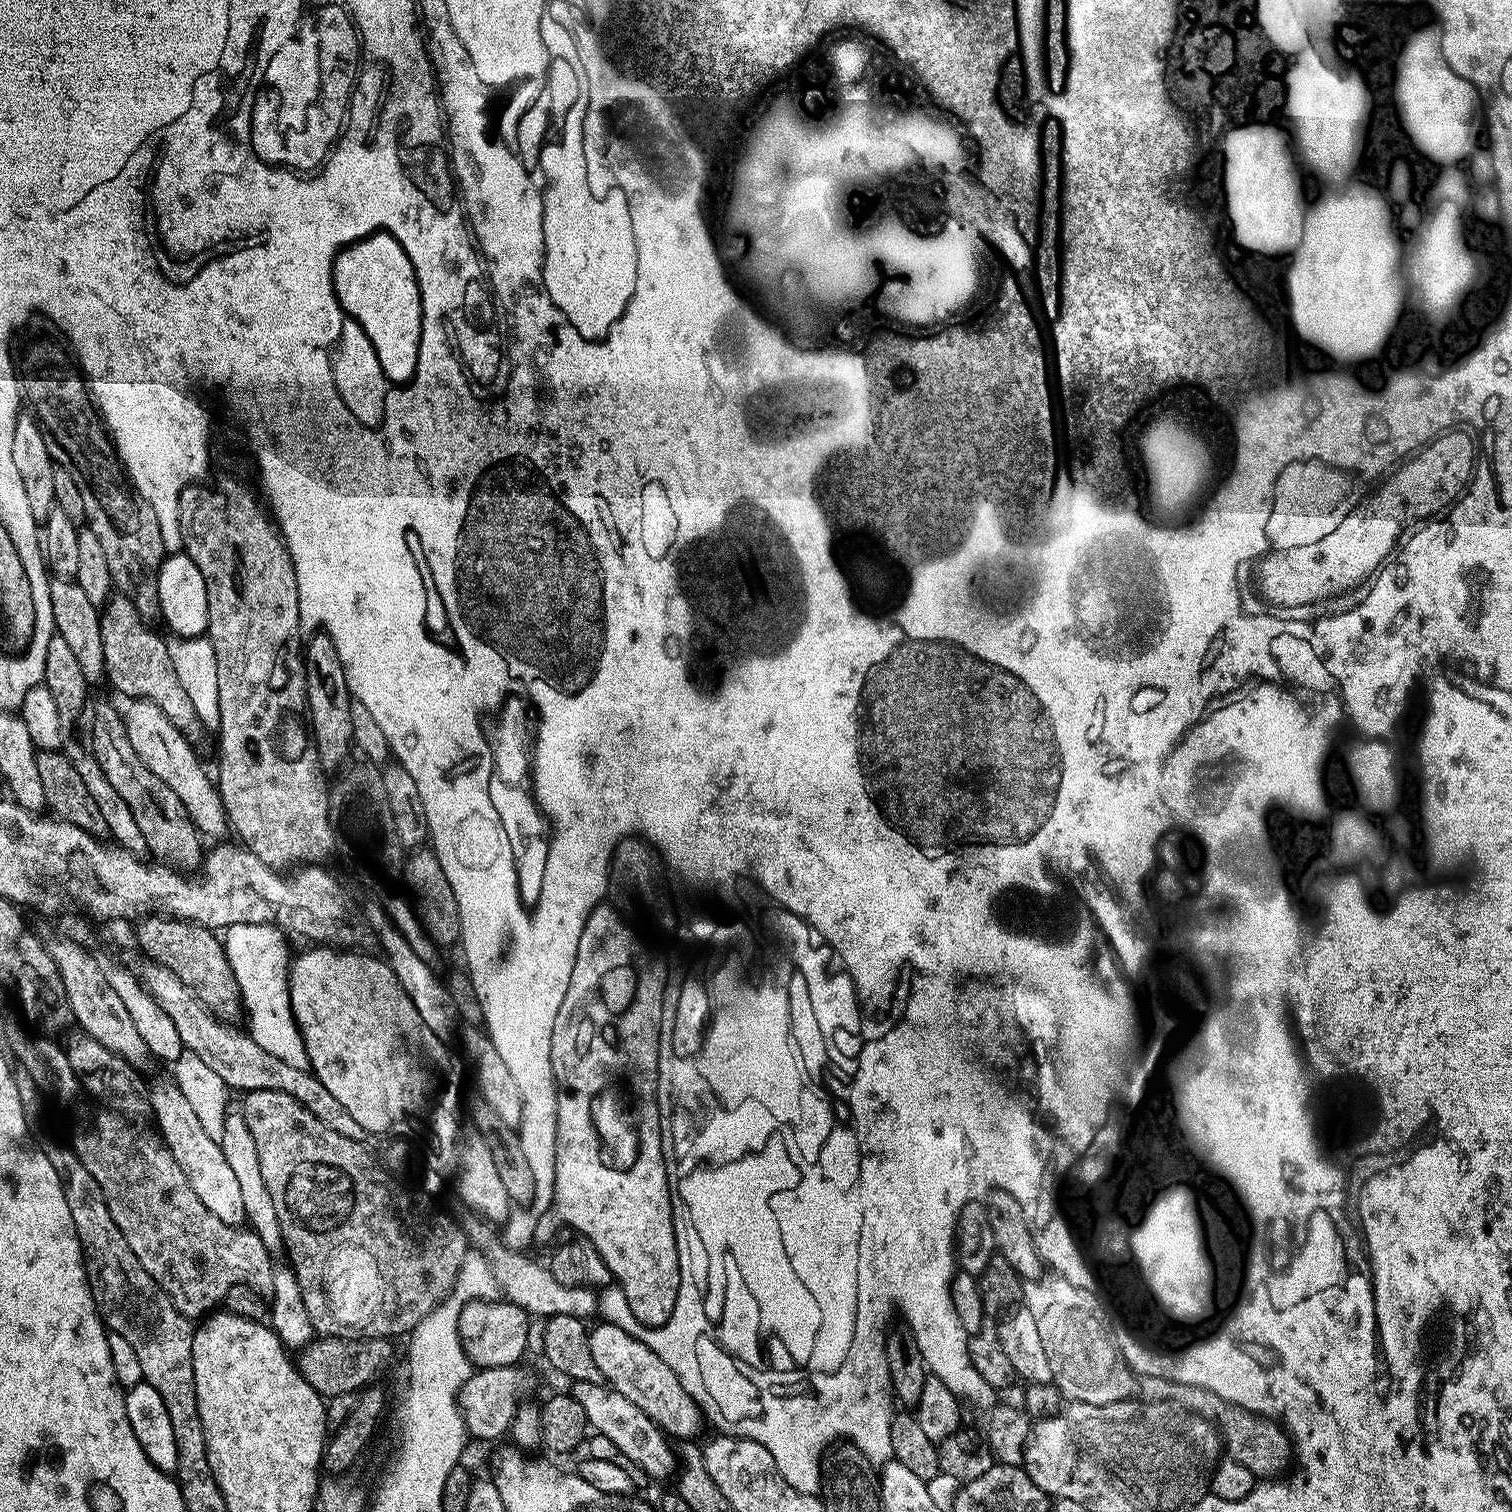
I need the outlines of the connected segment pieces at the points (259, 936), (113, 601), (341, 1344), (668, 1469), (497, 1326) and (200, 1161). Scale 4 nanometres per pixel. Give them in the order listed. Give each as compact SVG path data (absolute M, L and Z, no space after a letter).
M235 924L223 929L222 932L224 953L230 962L230 970L234 970L234 978L240 987L240 1003L246 1013L246 1020L248 1016L248 1024L246 1023L248 1035L254 1038L254 1042L258 1042L258 1046L262 1046L262 1050L274 1054L274 1058L279 1058L281 1062L286 1062L286 1066L298 1066L298 1070L309 1070L306 1046L300 1033L300 1027L296 1025L290 1002L288 944L280 939L284 938L282 938L280 929L274 924Z
M116 594L103 605L102 615L100 617L102 626L102 650L104 651L104 670L106 673L107 683L113 684L122 695L127 698L137 700L149 700L174 722L174 726L183 736L196 738L196 735L202 731L202 725L196 719L196 711L192 708L190 698L186 695L186 690L182 690L182 682L178 682L178 674L174 674L174 662L170 658L168 649L169 641L163 640L156 632L151 632L149 625L138 614L138 610L127 598Z
M320 1336L300 1349L298 1367L302 1378L314 1386L319 1396L359 1393L369 1387L392 1364L392 1344L388 1338L378 1340L344 1340L340 1336Z
M576 1382L571 1387L570 1394L578 1402L582 1402L582 1410L586 1410L589 1425L599 1435L610 1438L610 1442L614 1442L614 1446L618 1446L618 1450L622 1450L622 1454L630 1458L630 1462L642 1466L642 1470L646 1470L646 1474L653 1481L664 1480L672 1471L672 1475L677 1471L677 1449L675 1452L671 1448L673 1445L669 1437L665 1436L664 1431L649 1416L642 1414L642 1410L638 1410L638 1406L630 1402L630 1398L622 1398L622 1394L618 1394L603 1383Z
M503 1299L476 1300L468 1304L460 1315L460 1341L468 1359L477 1369L519 1365L528 1348L528 1323L530 1317L517 1304Z
M175 1082L167 1083L156 1085L153 1083L150 1088L152 1113L154 1121L156 1120L160 1126L159 1135L162 1137L164 1147L170 1150L170 1154L174 1154L174 1162L182 1166L186 1182L190 1182L194 1194L198 1194L202 1206L206 1206L210 1214L222 1218L222 1222L227 1224L243 1225L247 1221L247 1216L240 1183L236 1179L234 1169L226 1163L226 1158L222 1155L219 1140L206 1134L202 1122L198 1122L198 1114L194 1114L190 1102L186 1102L186 1094L182 1094L180 1087Z

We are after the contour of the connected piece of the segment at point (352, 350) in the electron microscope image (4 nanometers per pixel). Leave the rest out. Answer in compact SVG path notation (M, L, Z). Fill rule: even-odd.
M344 322L330 358L335 388L346 408L364 428L374 428L378 421L380 396L386 394L386 386L390 382L385 378L383 361L374 350L372 340L366 338L365 331L356 322Z

